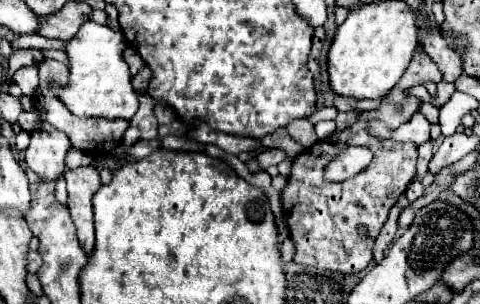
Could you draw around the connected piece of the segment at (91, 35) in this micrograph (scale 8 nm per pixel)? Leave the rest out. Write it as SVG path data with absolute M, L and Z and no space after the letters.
M95 22L83 24L75 38L67 42L67 54L71 60L69 66L69 84L65 88L53 86L53 92L75 112L79 118L103 116L103 118L125 118L131 120L139 108L137 92L131 84L131 72L123 58L125 38L121 32L113 32L109 26Z

